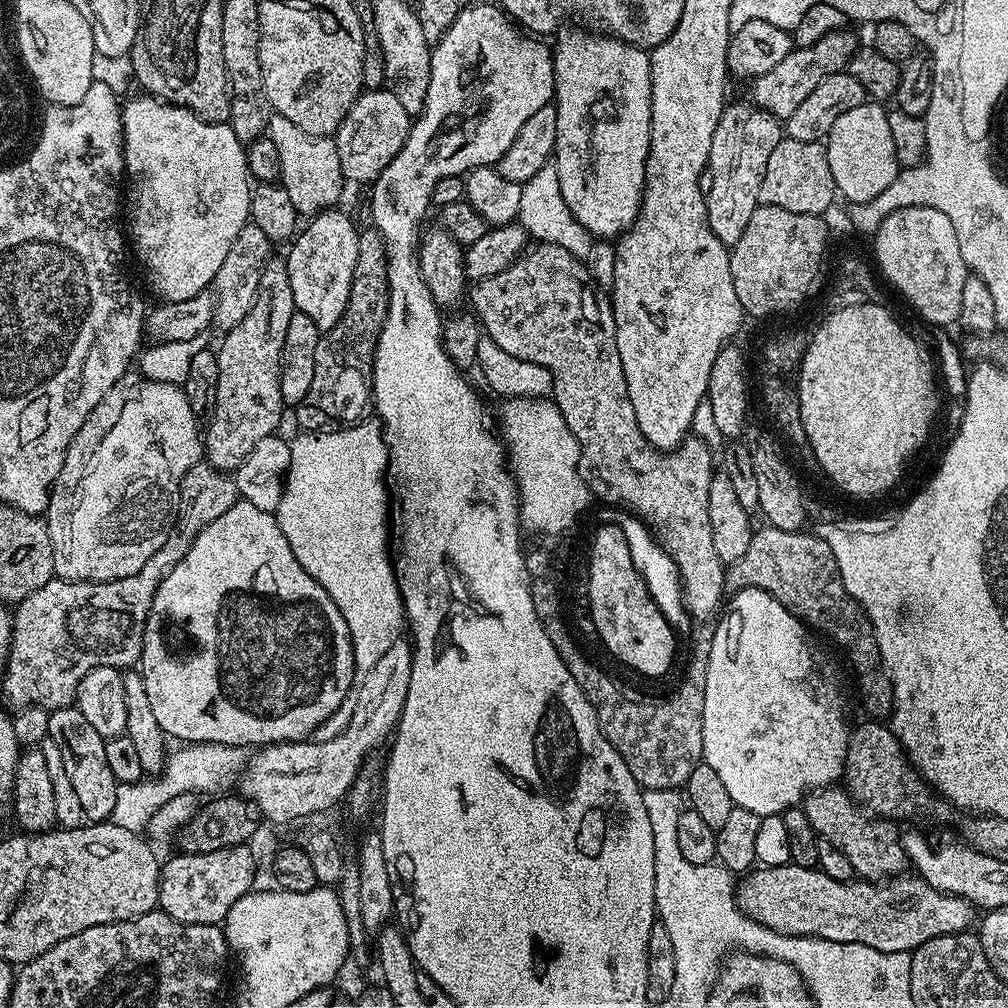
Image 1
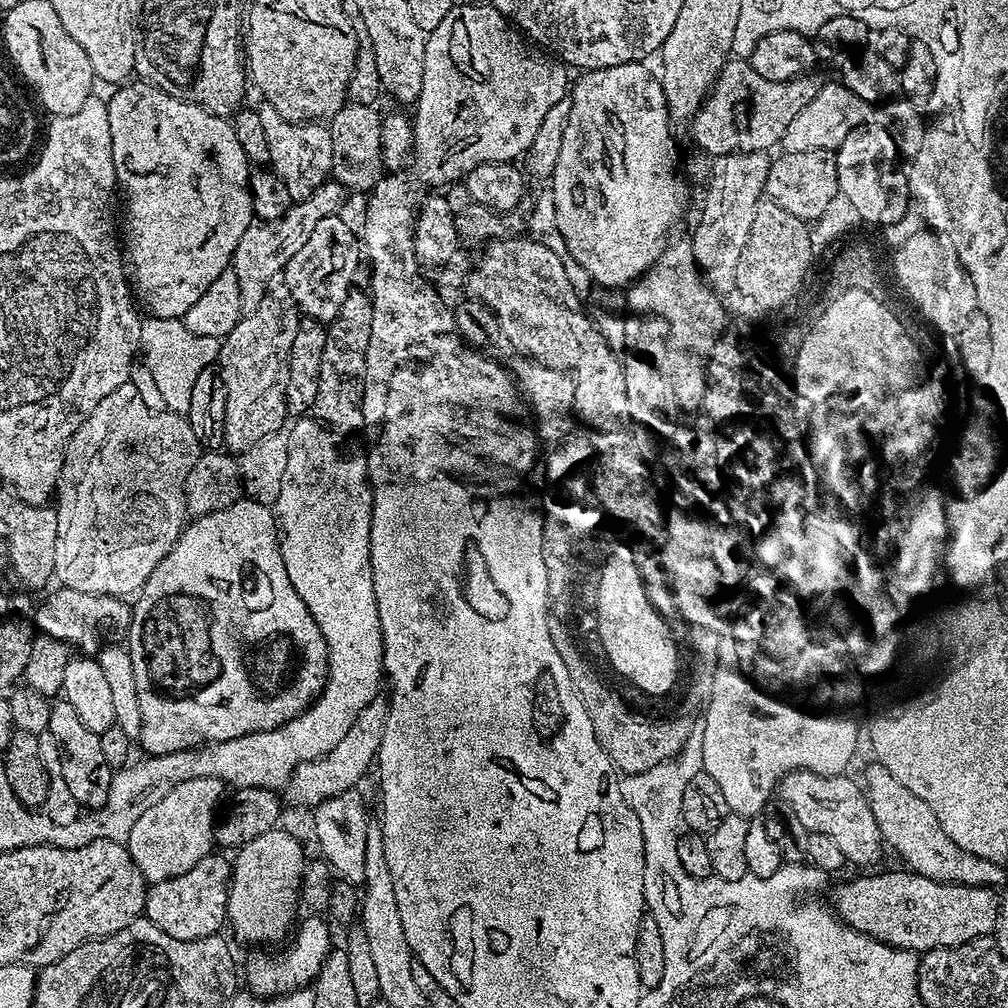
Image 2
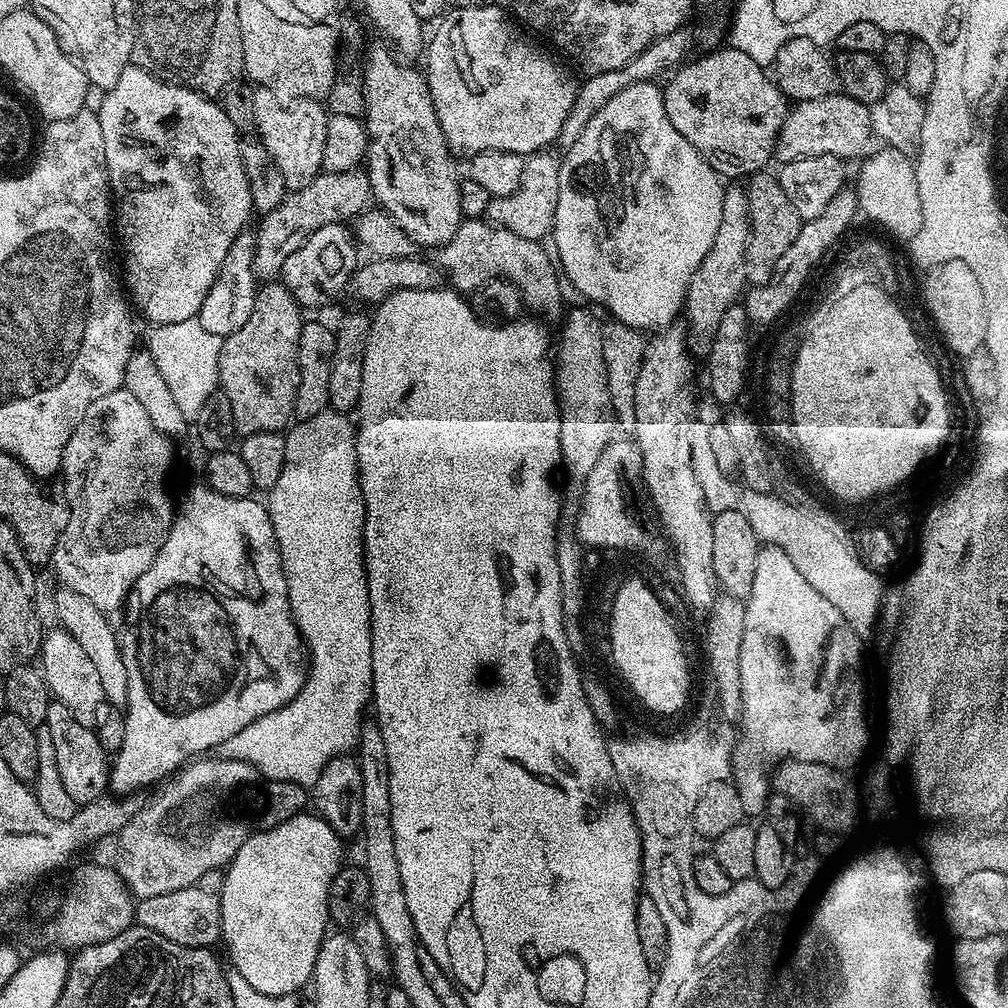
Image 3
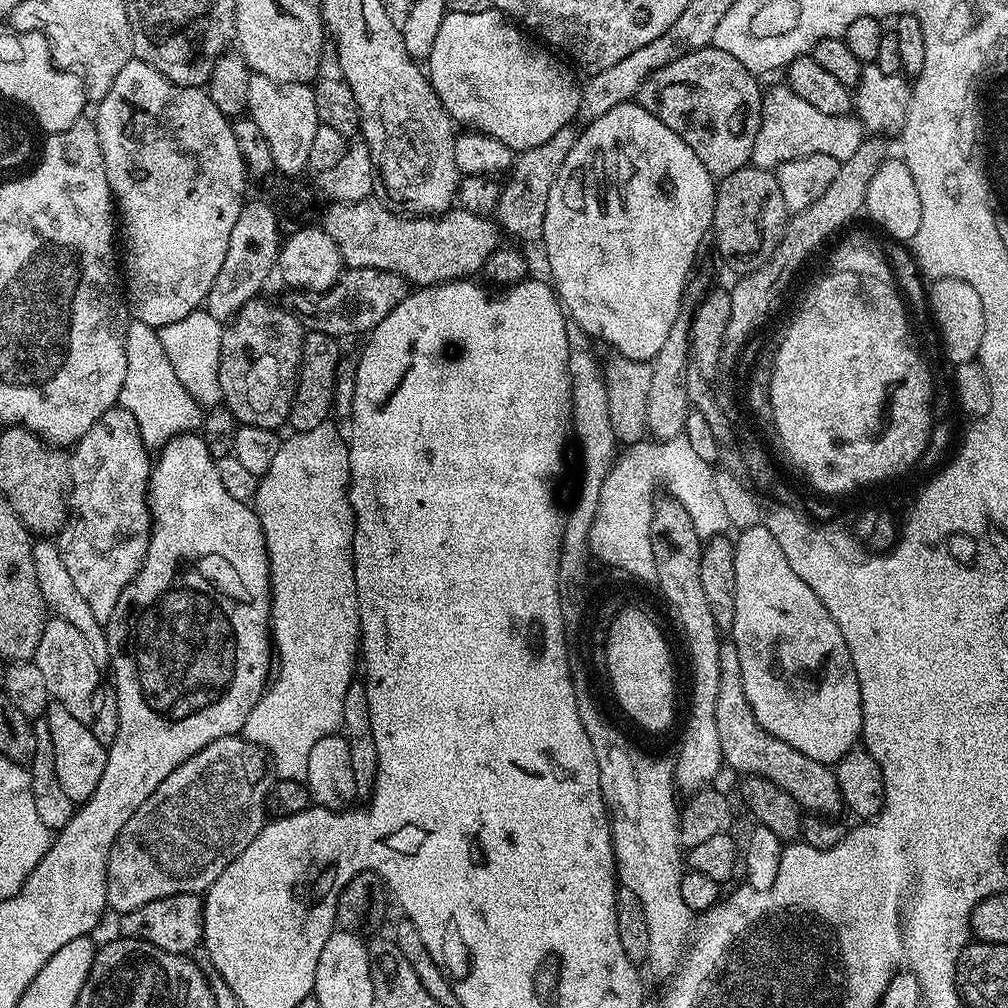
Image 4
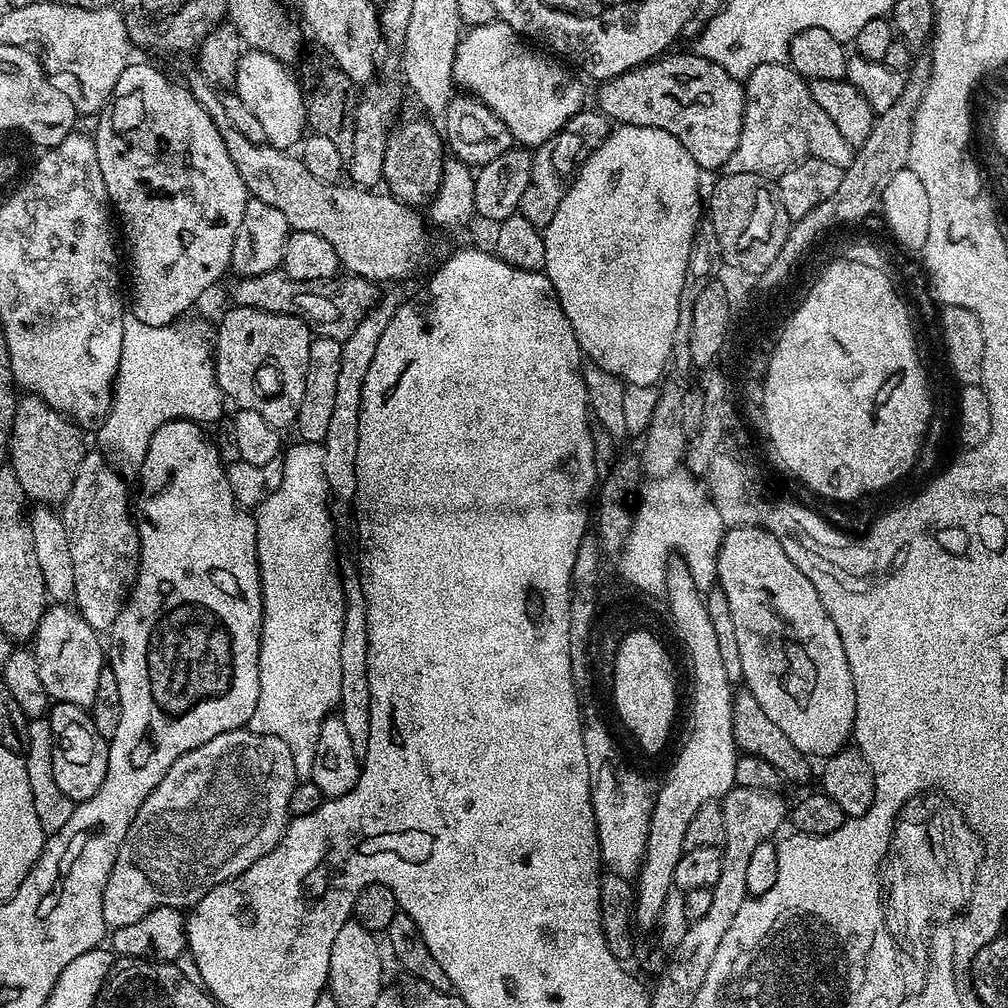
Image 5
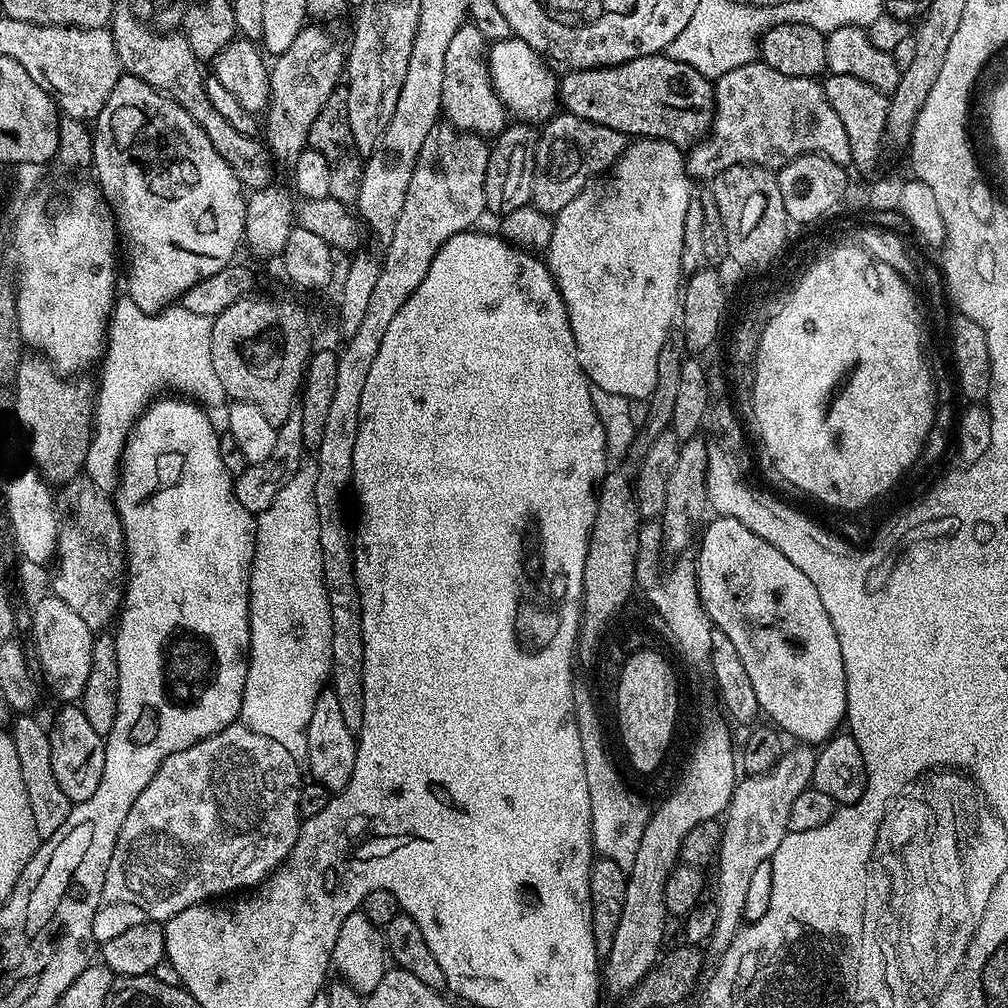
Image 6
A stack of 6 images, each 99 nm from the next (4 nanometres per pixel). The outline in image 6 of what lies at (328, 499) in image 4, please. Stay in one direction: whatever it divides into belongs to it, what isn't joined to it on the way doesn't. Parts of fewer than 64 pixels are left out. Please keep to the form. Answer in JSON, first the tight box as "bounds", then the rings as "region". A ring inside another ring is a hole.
{"bounds":[239,463,332,766],"region":[[[301,463],[300,468],[278,490],[278,498],[270,502],[266,510],[262,510],[256,516],[256,549],[252,559],[252,573],[248,583],[248,617],[250,618],[250,646],[248,647],[248,669],[246,670],[246,686],[242,694],[242,710],[240,711],[239,723],[246,725],[254,734],[266,734],[266,738],[274,738],[286,746],[290,758],[294,758],[297,764],[304,766],[308,763],[308,743],[306,734],[310,726],[310,714],[314,714],[316,699],[321,692],[325,691],[332,674],[332,651],[330,650],[330,638],[332,637],[332,619],[330,618],[330,602],[326,602],[326,586],[322,578],[322,542],[320,541],[320,523],[318,522],[318,506],[314,502],[314,486],[318,482],[318,470],[315,463]]]}

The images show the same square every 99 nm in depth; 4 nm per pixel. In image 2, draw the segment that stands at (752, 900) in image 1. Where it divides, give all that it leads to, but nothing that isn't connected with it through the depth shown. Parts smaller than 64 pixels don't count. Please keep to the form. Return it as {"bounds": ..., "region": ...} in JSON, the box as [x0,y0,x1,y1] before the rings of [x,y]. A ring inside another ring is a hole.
{"bounds":[830,870,1002,954],"region":[[[911,870],[903,871],[880,872],[877,876],[856,876],[837,886],[836,897],[830,900],[831,907],[855,932],[866,934],[892,948],[907,948],[913,954],[923,954],[935,948],[962,946],[979,936],[991,936],[995,933],[1002,901],[1000,896],[996,897],[997,889],[947,884]]]}

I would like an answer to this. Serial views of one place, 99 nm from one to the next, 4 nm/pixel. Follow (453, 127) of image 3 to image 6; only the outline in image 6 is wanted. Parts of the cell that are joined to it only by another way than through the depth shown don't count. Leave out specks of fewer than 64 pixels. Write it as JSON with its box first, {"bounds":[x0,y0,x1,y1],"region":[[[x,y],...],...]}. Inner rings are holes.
{"bounds":[488,38,558,118],"region":[[[519,38],[498,40],[489,47],[488,69],[492,79],[492,89],[513,117],[548,118],[557,111],[558,76],[548,69],[547,63],[549,64],[549,61],[541,53],[535,52],[525,40]]]}

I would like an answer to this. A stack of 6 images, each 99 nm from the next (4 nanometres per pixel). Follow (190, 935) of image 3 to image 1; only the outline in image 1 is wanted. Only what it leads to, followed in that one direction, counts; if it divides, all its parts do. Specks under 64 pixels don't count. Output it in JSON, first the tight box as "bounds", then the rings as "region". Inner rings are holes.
{"bounds":[156,844,256,925],"region":[[[248,844],[230,846],[226,850],[184,852],[172,856],[160,865],[160,885],[156,899],[159,911],[165,912],[174,922],[183,924],[223,925],[227,912],[234,902],[253,891],[252,879],[256,876],[256,860]]]}

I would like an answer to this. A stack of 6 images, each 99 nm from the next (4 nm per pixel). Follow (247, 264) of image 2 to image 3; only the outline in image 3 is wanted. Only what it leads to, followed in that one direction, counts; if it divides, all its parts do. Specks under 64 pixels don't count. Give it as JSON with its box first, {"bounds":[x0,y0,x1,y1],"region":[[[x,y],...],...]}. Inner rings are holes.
{"bounds":[254,170,372,282],"region":[[[364,170],[321,171],[306,186],[289,191],[282,206],[274,206],[274,210],[263,213],[259,217],[260,225],[254,228],[254,270],[257,277],[264,282],[279,277],[284,271],[286,258],[290,258],[290,254],[294,254],[294,250],[298,250],[314,230],[322,230],[322,226],[327,224],[351,221],[369,207],[371,196],[372,187]]]}

